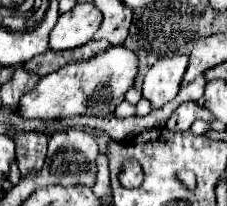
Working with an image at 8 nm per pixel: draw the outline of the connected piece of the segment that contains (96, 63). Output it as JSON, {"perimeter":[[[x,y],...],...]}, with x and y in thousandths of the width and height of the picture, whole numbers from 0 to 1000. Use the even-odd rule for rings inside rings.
{"perimeter":[[[537,218],[485,228],[458,257],[388,286],[291,316],[282,335],[194,364],[141,442],[106,451],[70,558],[97,578],[273,578],[326,558],[476,558],[502,549],[511,510],[546,490],[546,451],[590,413],[608,354],[599,257],[546,238]]]}

